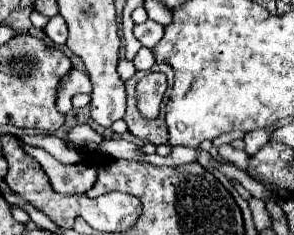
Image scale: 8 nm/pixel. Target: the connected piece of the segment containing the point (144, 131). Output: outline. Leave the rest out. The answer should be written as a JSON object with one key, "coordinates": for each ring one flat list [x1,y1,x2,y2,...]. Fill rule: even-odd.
{"coordinates":[[162,62,159,64,155,63,155,65,153,65,153,67,148,72,136,71,133,77,129,79,129,81,125,82,125,88,127,93,127,108,126,108,126,113,123,119,124,121,127,121,128,131,131,131,131,133,133,133,135,137,139,137,139,139,143,139,143,141,149,141,149,143,153,143,153,145,161,145,169,141,169,133,167,133,167,125,165,123,165,107,161,109,161,105,160,105,159,117,155,117,155,119,145,119,145,117,143,117,143,115,139,113,139,109,137,109,136,85,137,85,137,82,142,77,144,77,147,73,163,72,163,63,165,63,165,75,167,76,167,81,168,81,166,94,164,95,163,99,165,99,165,101,167,101,168,103,171,96,173,83,174,83,174,73,169,63,166,63,166,62]]}

